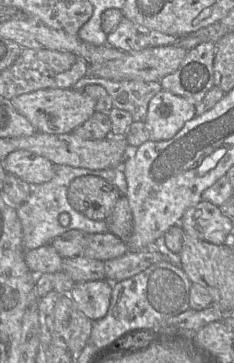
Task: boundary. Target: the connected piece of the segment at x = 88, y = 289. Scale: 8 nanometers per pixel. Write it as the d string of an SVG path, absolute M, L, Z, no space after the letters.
M104 280L77 282L70 297L77 308L92 321L103 318L109 309L113 284Z

